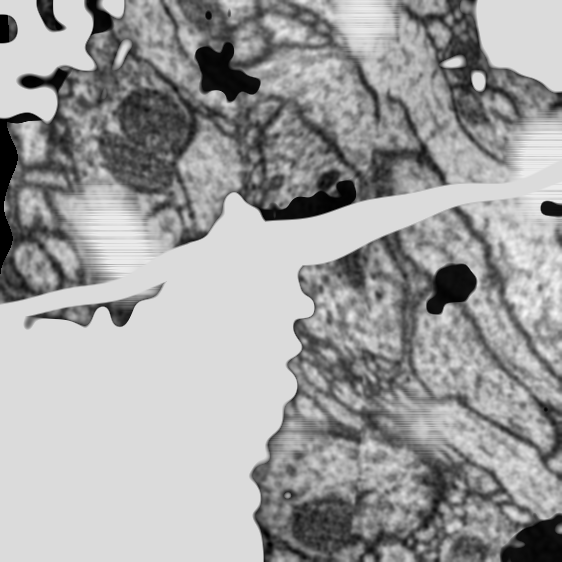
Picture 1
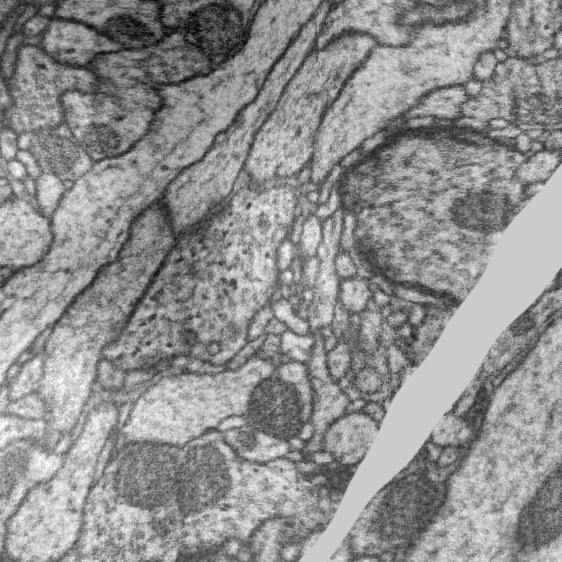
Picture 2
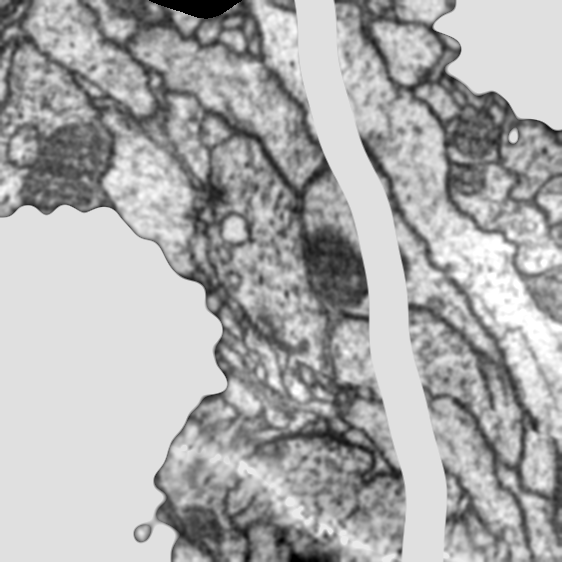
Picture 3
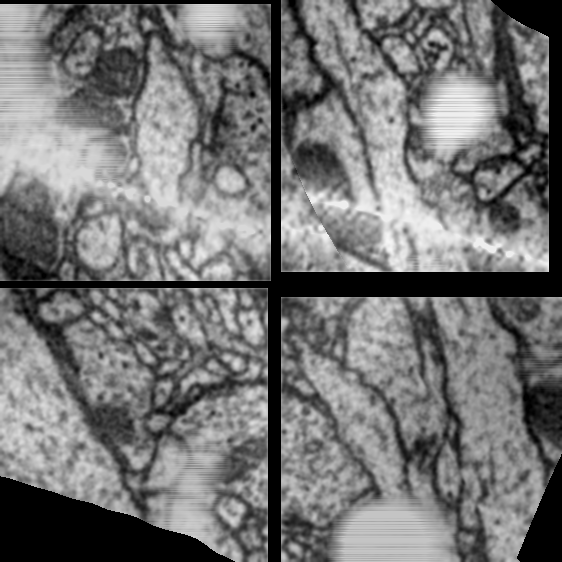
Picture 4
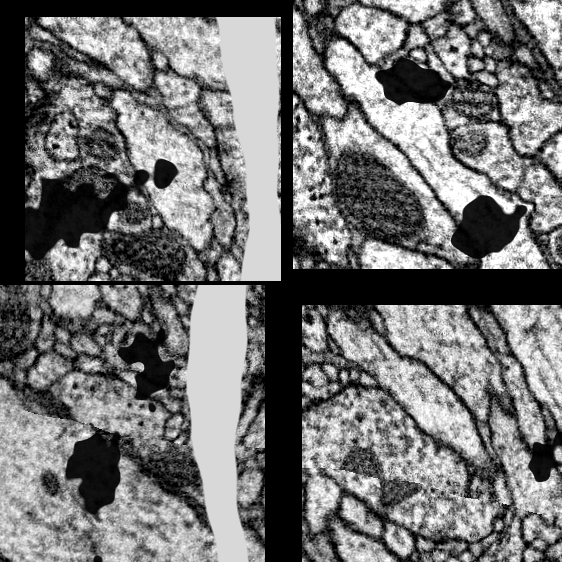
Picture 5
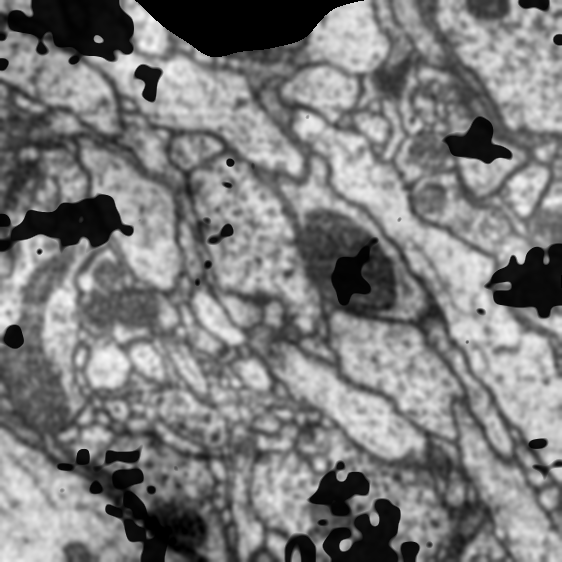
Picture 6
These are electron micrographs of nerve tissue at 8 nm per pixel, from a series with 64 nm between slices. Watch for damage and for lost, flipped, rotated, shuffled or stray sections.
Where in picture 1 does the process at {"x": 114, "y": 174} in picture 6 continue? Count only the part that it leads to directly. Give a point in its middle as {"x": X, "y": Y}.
{"x": 215, "y": 179}

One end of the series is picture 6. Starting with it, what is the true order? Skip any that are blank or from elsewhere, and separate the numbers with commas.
6, 5, 4, 3, 2, 1

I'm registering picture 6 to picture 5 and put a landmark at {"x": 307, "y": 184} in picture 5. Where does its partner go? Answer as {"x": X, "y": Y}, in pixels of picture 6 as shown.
{"x": 278, "y": 260}

